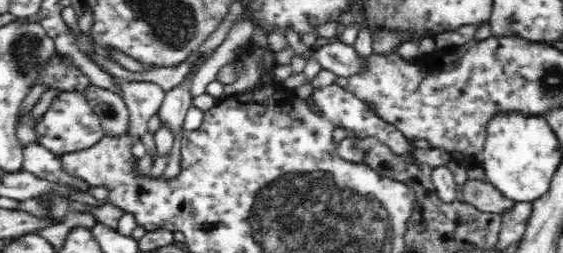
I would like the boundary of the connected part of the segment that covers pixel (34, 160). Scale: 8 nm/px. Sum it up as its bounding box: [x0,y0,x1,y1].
[23,143,91,192]

